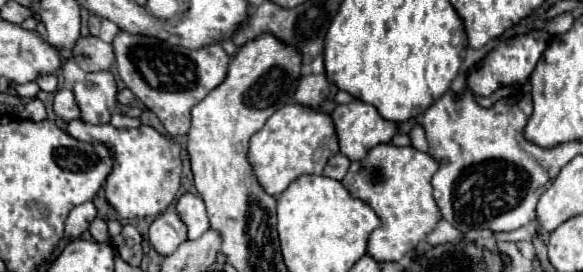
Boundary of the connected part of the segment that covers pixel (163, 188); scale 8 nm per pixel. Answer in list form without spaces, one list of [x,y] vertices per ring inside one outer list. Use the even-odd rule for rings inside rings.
[[[78,119],[68,123],[68,133],[78,141],[86,143],[104,143],[112,155],[114,163],[110,175],[106,177],[104,191],[106,201],[116,209],[122,219],[144,219],[156,217],[166,211],[166,207],[176,199],[180,191],[180,145],[172,139],[166,139],[150,125],[140,125],[136,129],[114,129],[112,125],[88,125]]]

